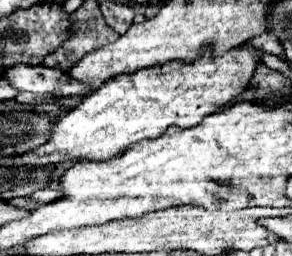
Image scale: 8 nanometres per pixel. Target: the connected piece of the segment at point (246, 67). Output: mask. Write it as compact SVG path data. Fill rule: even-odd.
M232 49L216 59L204 51L194 63L172 61L132 75L116 75L88 99L82 99L76 109L56 117L50 139L38 149L24 153L20 163L42 167L64 161L110 161L140 141L158 139L168 127L194 127L248 87L258 61L260 55L252 49Z

